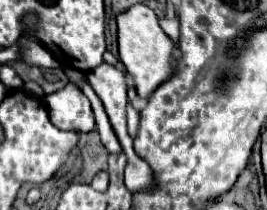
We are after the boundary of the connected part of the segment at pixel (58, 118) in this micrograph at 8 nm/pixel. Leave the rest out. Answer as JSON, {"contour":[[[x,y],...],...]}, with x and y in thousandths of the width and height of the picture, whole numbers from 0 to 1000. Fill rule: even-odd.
{"contour":[[[255,395],[232,433],[210,433],[165,471],[172,471],[187,576],[217,614],[326,633],[360,605],[337,481],[292,414]]]}

